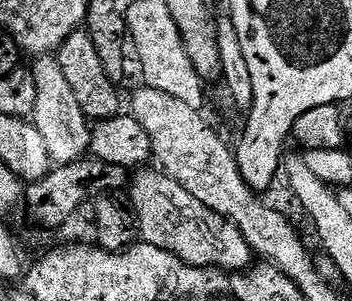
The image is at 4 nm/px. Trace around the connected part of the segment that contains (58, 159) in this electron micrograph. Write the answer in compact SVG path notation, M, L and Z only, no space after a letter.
M38 57L33 60L32 70L36 81L36 109L32 116L34 128L44 137L48 145L50 162L54 165L75 163L90 151L91 124L84 109L76 101L76 93L68 86L64 78L64 69L60 69L57 58Z

